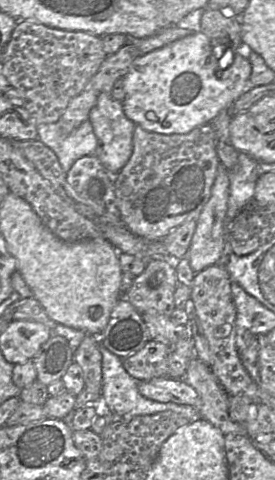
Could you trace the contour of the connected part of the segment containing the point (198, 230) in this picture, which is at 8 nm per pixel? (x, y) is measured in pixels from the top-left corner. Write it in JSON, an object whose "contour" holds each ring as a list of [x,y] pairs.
{"contour":[[[219,162],[211,195],[197,218],[186,258],[194,273],[218,263],[226,241],[229,171]]]}

